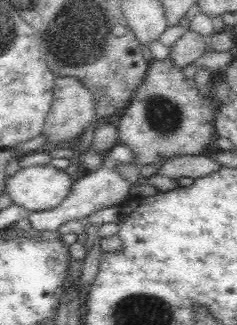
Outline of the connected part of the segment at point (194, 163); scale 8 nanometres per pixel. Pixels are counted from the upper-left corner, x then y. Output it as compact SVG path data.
M179 155L168 158L157 170L157 173L175 180L181 177L195 180L220 168L221 165L214 161L211 155Z

